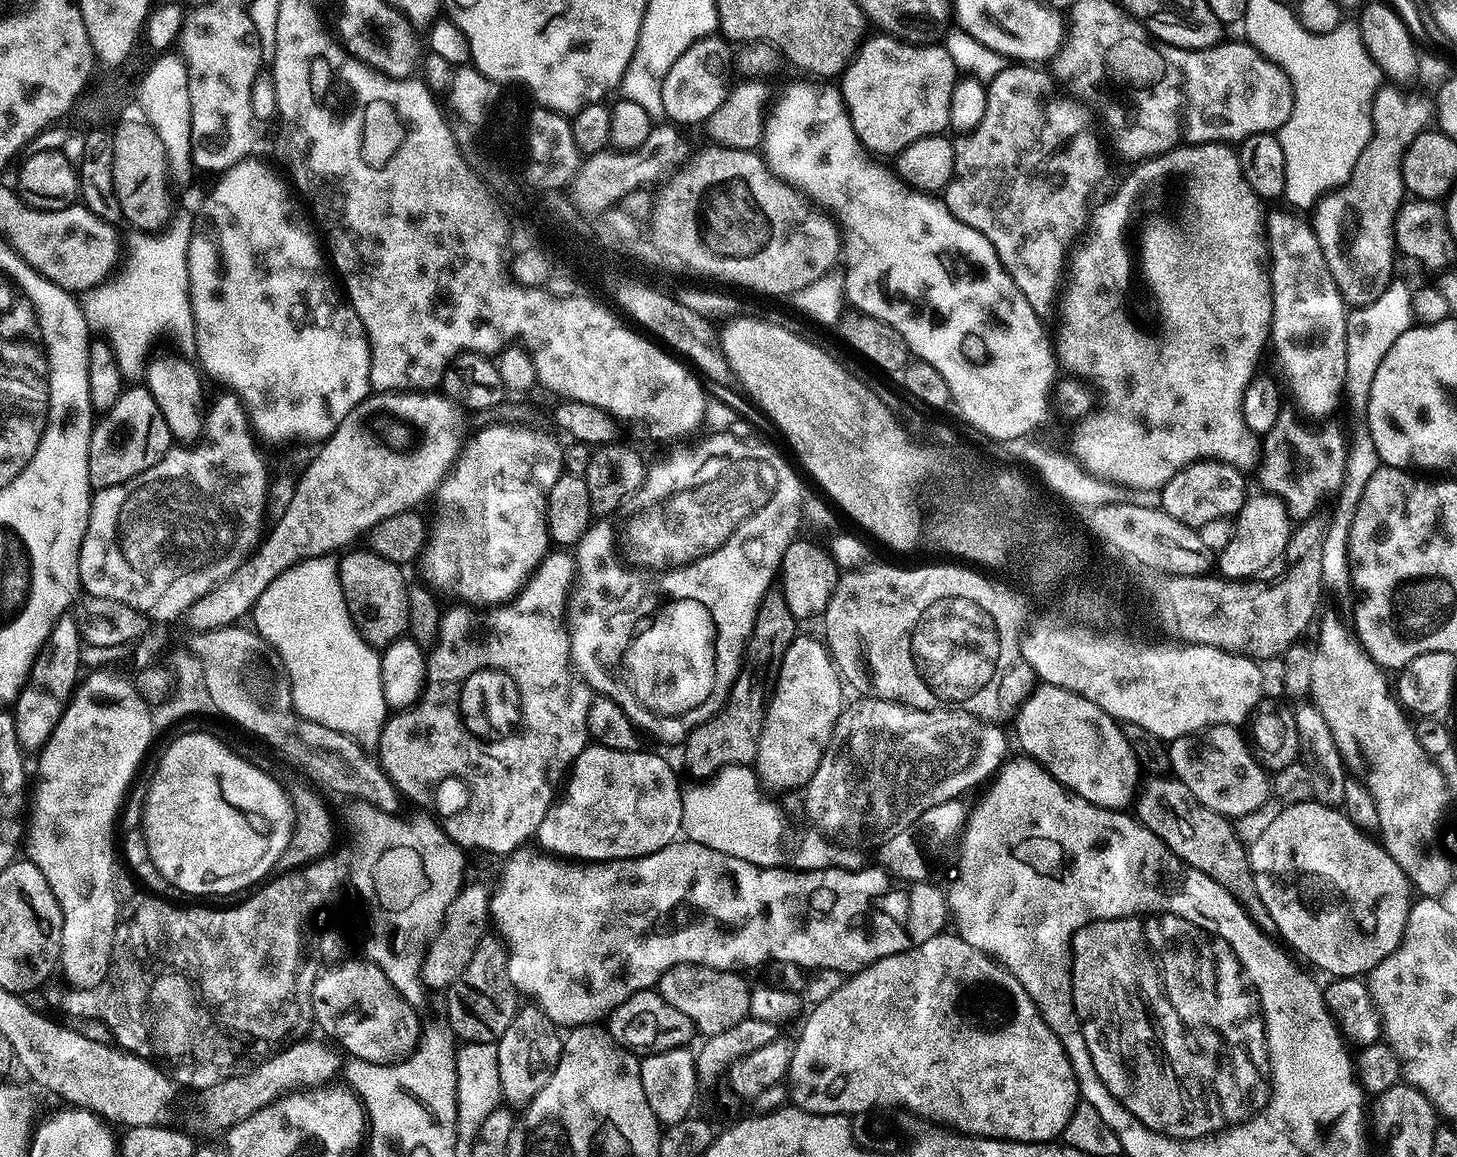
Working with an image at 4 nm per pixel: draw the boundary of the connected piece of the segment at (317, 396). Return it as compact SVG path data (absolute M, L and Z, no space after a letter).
M252 159L239 160L224 172L219 173L217 180L220 181L209 190L208 197L204 200L204 217L201 220L199 217L190 238L188 246L188 297L192 303L194 334L196 335L195 359L205 377L213 376L218 383L225 384L228 387L225 389L240 401L253 433L261 441L264 439L268 444L284 444L287 440L290 440L289 442L323 442L328 439L338 424L370 395L368 338L364 334L364 327L358 314L348 303L345 293L338 287L337 281L330 271L330 264L326 259L321 237L314 231L313 221L310 219L309 213L302 207L297 193L290 187L289 181L283 175L280 177L270 165Z

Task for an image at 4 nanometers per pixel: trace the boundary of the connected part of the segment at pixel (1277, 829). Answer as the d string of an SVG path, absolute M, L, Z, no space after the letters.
M1313 798L1281 807L1278 818L1274 818L1274 822L1270 822L1270 826L1259 835L1258 842L1254 842L1248 848L1248 861L1254 874L1254 882L1258 886L1258 894L1262 898L1262 902L1266 902L1266 910L1270 910L1273 929L1277 933L1280 931L1285 940L1316 967L1321 968L1324 972L1329 972L1327 974L1329 977L1363 977L1371 972L1374 966L1378 966L1378 962L1382 962L1382 958L1386 958L1400 945L1400 939L1404 937L1404 928L1408 925L1408 912L1414 903L1414 889L1408 876L1402 870L1402 866L1398 866L1398 862L1394 862L1394 858L1390 858L1390 854L1379 839L1373 838L1361 831L1358 826L1354 826L1354 822L1350 822L1347 811L1322 804Z

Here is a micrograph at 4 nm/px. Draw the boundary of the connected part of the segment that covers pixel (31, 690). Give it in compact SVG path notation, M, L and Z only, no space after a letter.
M61 615L50 630L42 650L36 655L28 681L24 683L24 689L16 695L14 707L11 709L11 714L16 719L18 742L25 753L39 753L50 734L54 734L58 718L62 718L64 707L78 687L76 671L80 668L80 648L82 649L82 641L75 615Z

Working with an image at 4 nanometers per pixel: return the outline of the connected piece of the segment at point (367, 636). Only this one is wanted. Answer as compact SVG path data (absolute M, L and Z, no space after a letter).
M364 550L364 552L345 551L344 557L339 557L340 585L342 594L346 598L348 613L352 621L356 623L356 629L364 641L374 649L383 650L395 640L401 639L408 631L408 590L409 581L404 581L405 569L394 561L388 561L386 557L380 557L376 552Z

